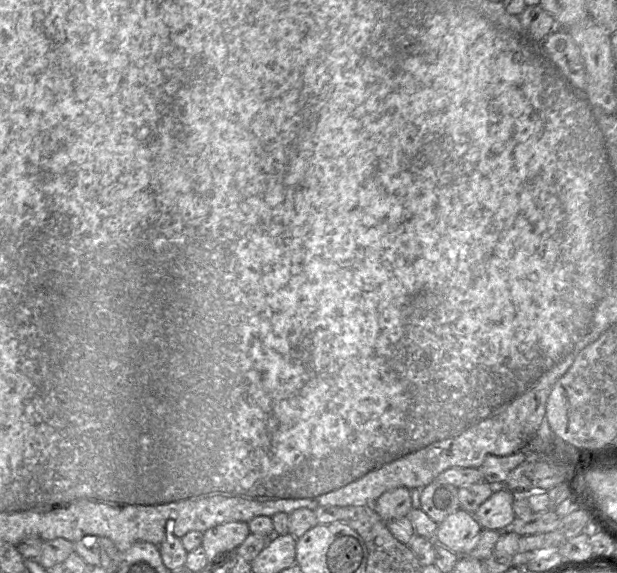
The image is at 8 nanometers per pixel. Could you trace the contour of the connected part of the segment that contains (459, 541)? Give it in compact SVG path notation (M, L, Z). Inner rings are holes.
M460 508L438 524L435 541L457 555L465 555L482 530L474 513Z

